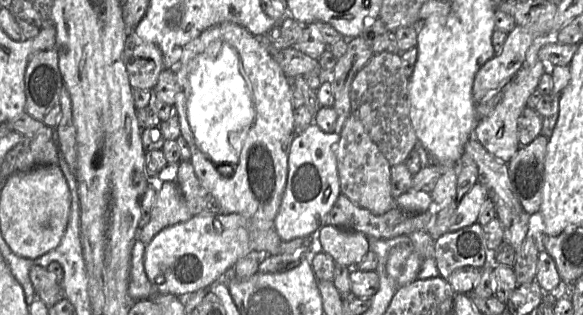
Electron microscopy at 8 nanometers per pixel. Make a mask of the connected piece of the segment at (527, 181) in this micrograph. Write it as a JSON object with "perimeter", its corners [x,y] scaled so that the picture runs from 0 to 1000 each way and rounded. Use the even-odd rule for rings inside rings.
{"perimeter":[[[926,425],[909,457],[892,467],[870,517],[878,603],[899,670],[909,686],[923,676],[928,654],[938,457],[940,438]]]}

